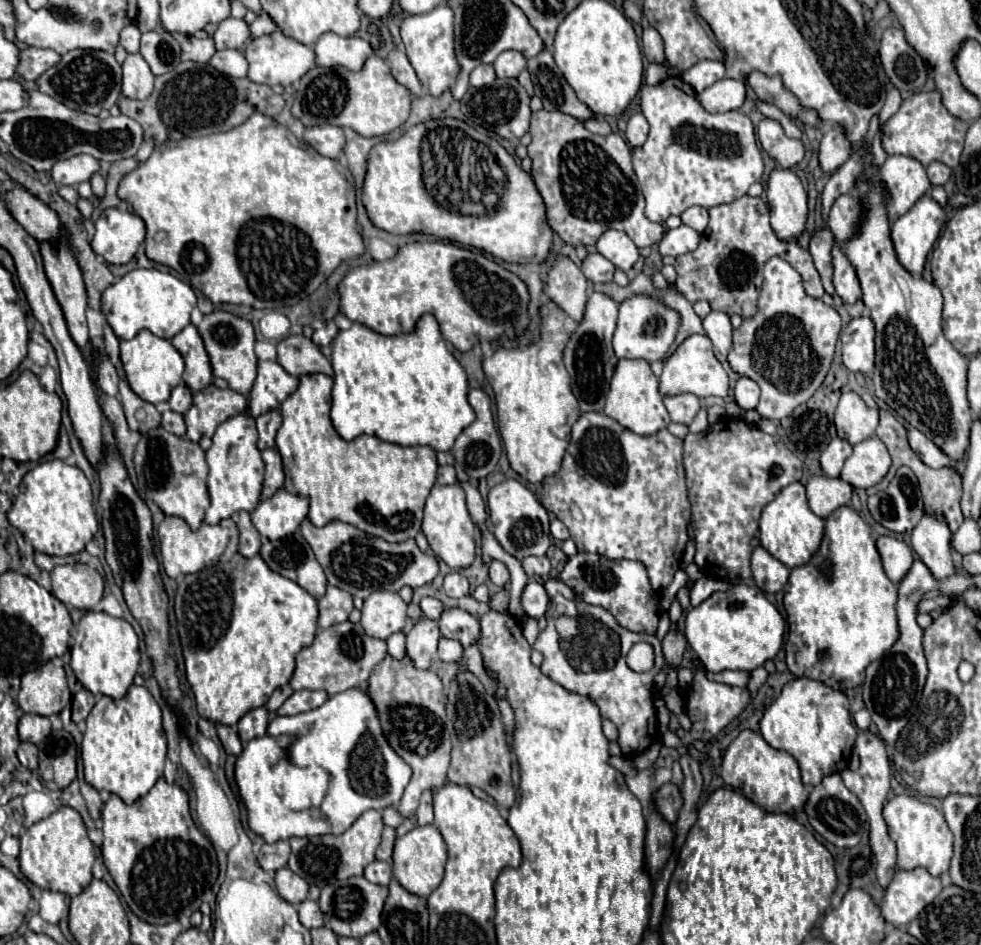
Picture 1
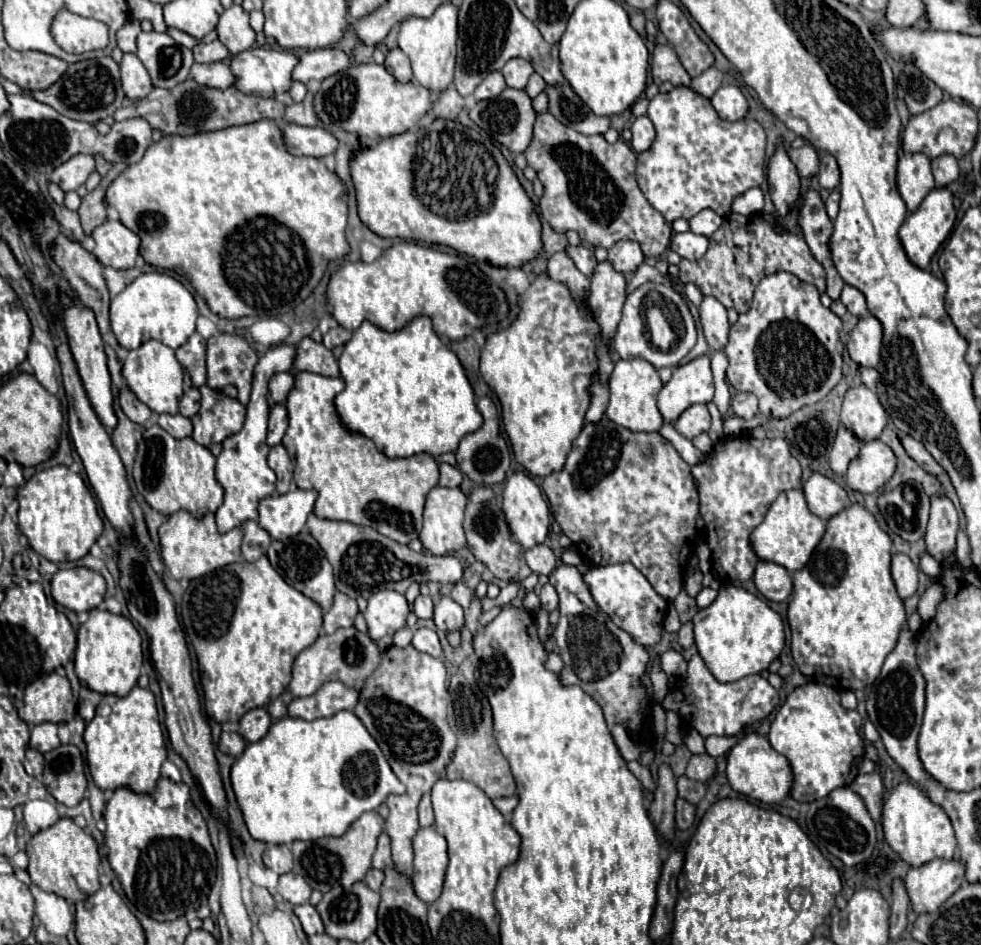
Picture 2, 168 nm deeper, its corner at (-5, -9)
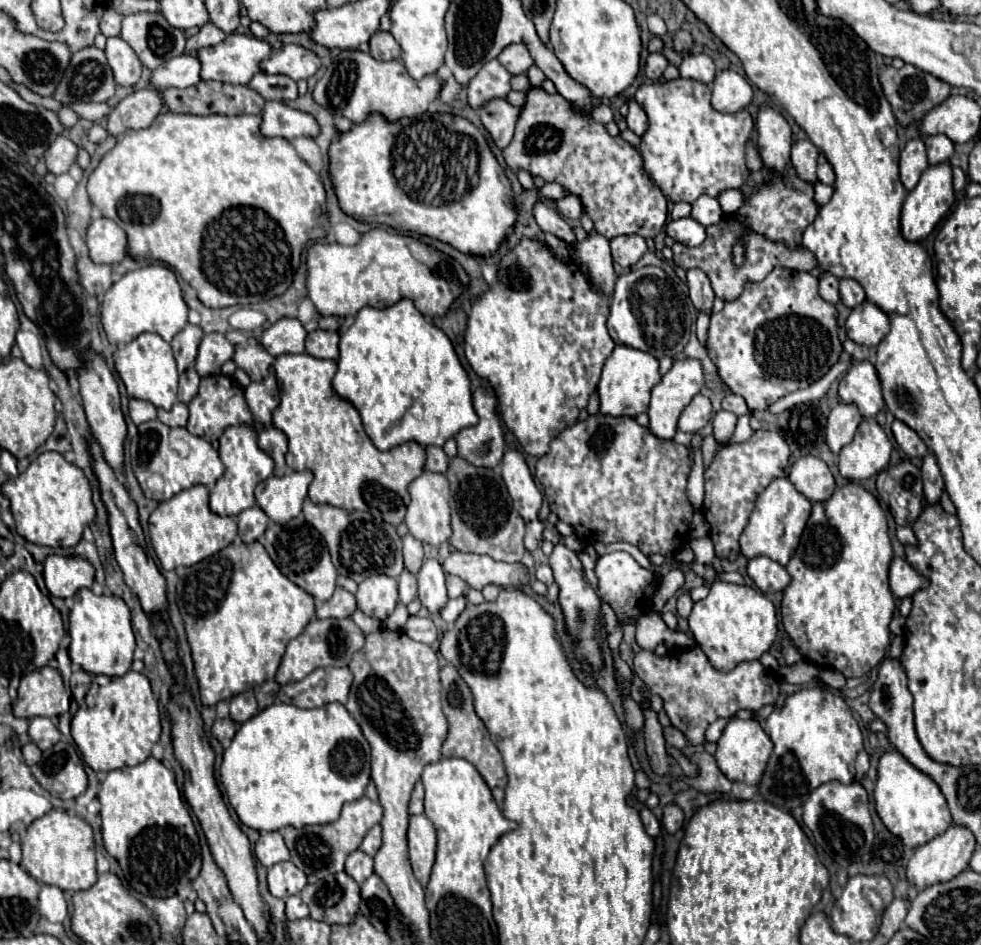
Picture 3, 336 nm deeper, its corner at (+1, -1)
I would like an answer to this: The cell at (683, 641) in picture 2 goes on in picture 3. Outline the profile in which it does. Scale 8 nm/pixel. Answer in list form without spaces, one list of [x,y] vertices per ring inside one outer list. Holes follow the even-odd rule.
[[[687,593],[679,595],[677,597],[677,615],[679,617],[687,617],[691,613],[691,609],[693,609],[693,599]]]

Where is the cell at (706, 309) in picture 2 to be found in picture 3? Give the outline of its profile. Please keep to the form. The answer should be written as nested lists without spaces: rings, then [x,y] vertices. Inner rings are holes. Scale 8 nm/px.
[[[689,269],[687,271],[687,287],[689,287],[689,297],[695,305],[695,309],[711,313],[715,293],[711,289],[709,277],[701,269]]]

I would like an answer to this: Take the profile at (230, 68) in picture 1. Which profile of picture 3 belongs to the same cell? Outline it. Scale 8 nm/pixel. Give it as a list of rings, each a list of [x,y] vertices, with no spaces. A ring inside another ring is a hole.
[[[179,55],[177,59],[169,59],[169,63],[161,63],[157,71],[151,71],[149,83],[159,91],[169,87],[185,89],[201,81],[199,69],[201,69],[201,63],[195,55]]]

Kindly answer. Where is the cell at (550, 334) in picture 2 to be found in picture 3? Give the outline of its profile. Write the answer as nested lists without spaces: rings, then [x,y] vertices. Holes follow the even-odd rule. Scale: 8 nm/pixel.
[[[523,237],[501,257],[497,281],[473,303],[465,329],[465,357],[473,371],[493,385],[501,417],[527,453],[543,457],[551,439],[577,423],[579,411],[587,407],[591,391],[599,383],[601,367],[615,347],[607,333],[607,317],[609,297],[585,279],[579,265],[557,259],[545,243],[529,237]]]

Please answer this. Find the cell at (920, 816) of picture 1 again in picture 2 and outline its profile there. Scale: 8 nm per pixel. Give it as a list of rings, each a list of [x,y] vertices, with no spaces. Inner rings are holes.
[[[899,783],[883,803],[883,831],[893,851],[911,867],[921,867],[931,859],[955,859],[957,839],[947,813],[911,783]]]

